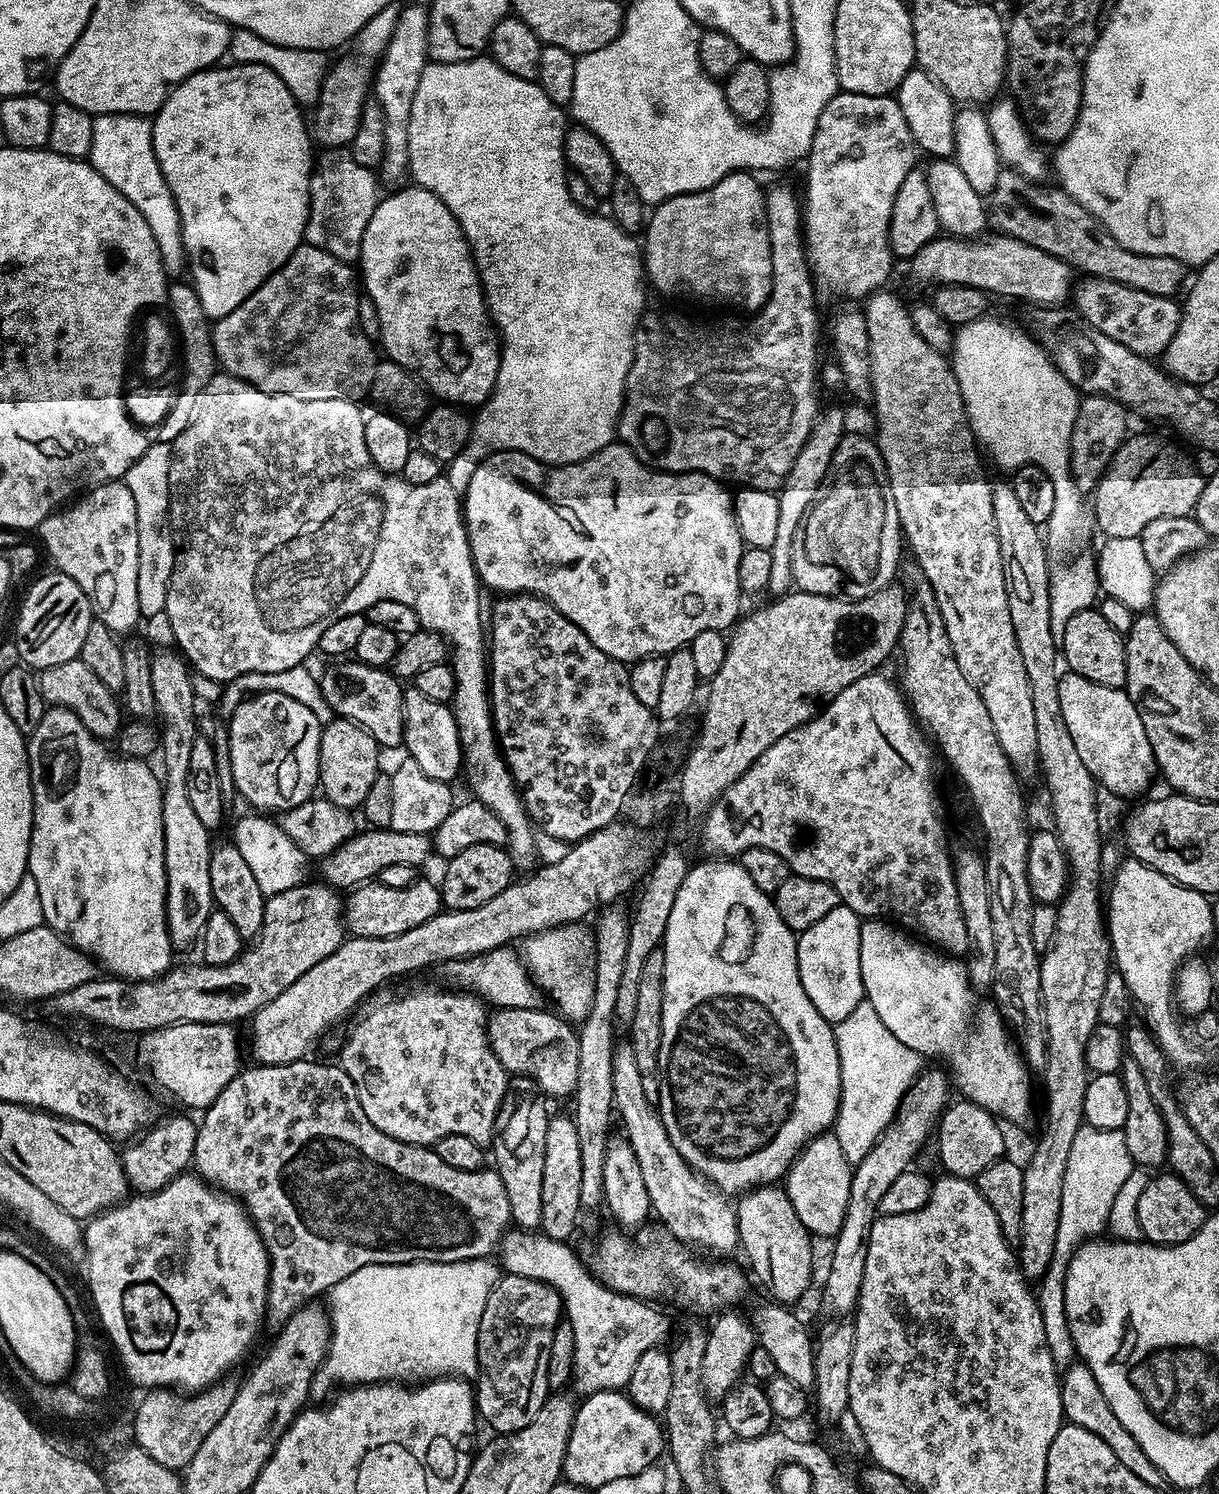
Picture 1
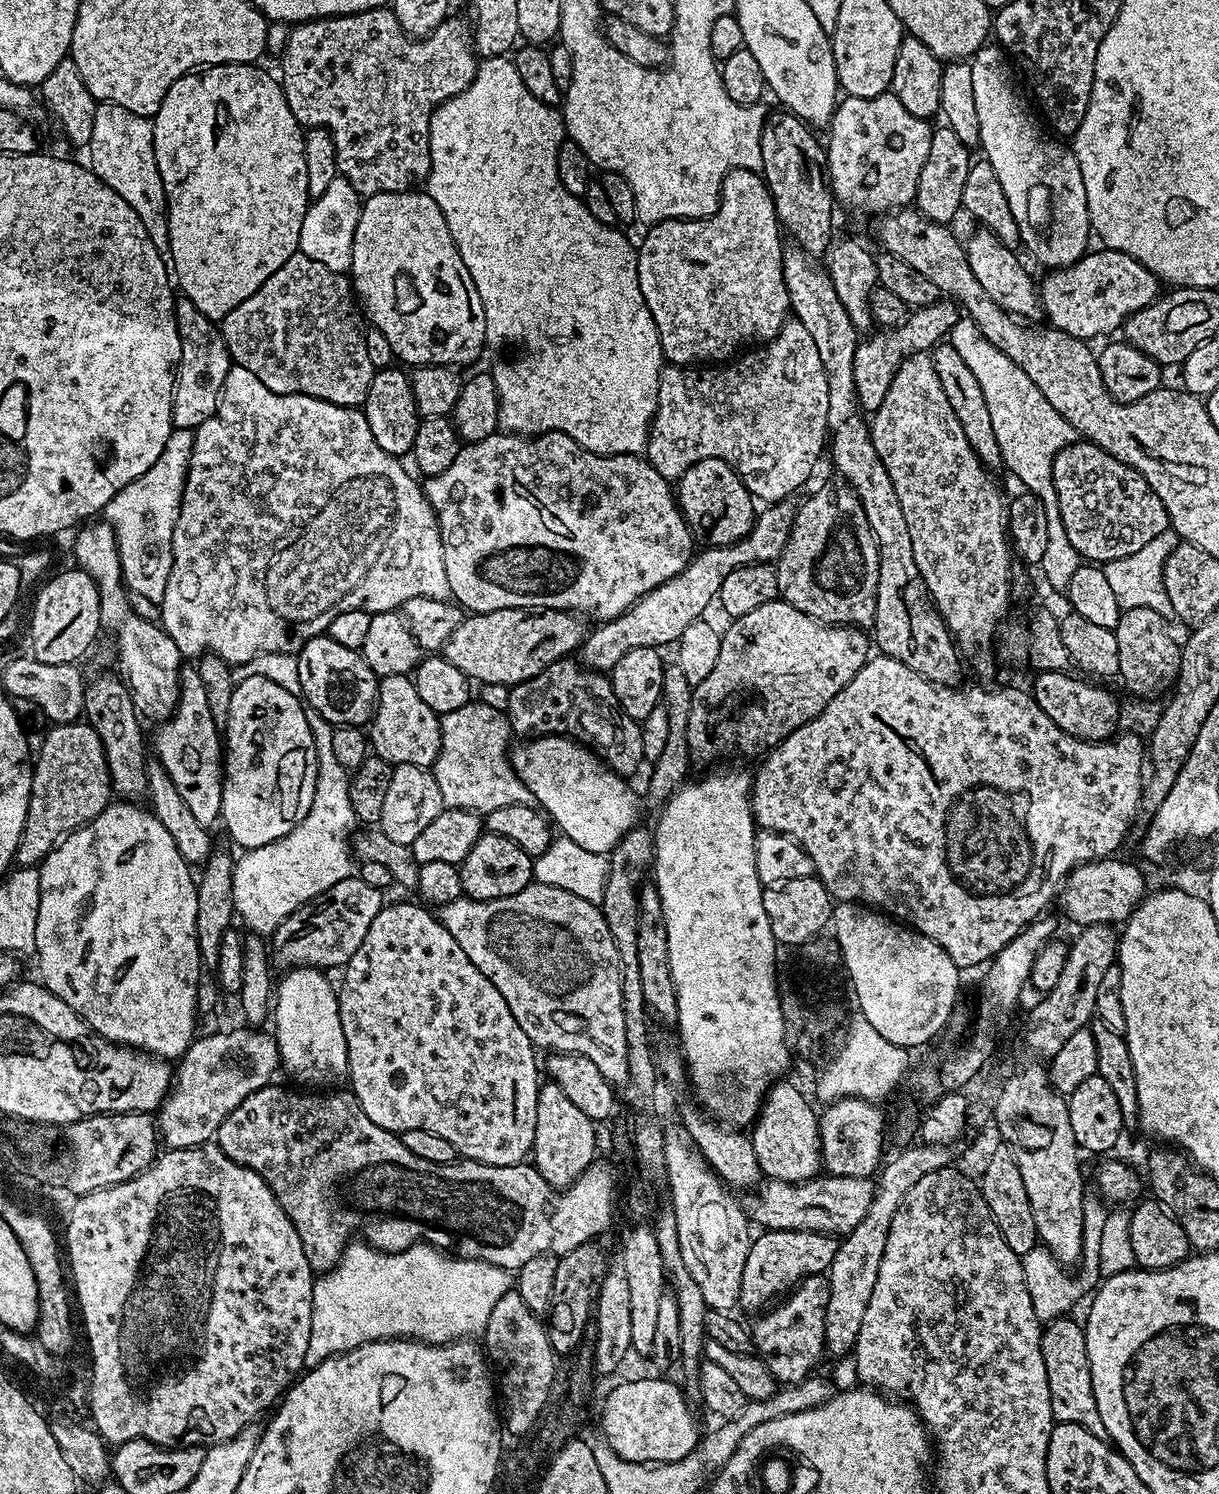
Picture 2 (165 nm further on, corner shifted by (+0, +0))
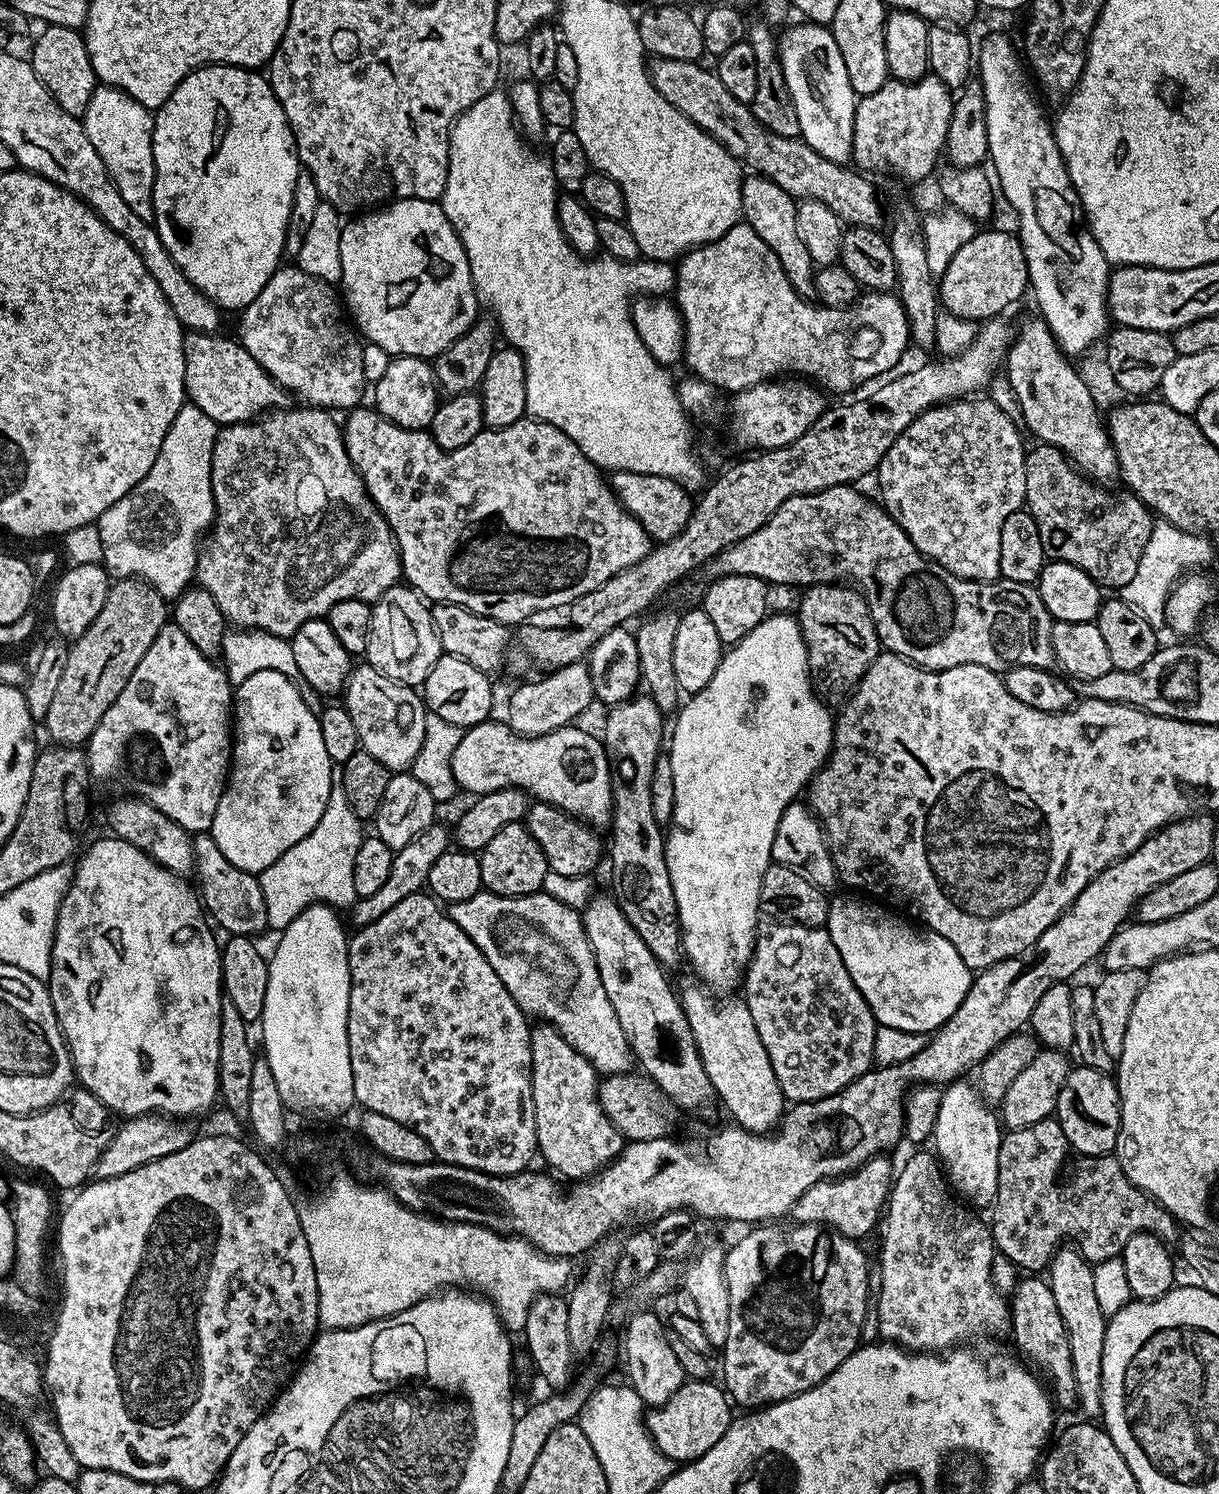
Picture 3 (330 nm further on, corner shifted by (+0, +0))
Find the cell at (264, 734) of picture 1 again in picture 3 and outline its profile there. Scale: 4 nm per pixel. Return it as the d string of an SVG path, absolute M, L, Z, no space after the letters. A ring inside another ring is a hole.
M258 670L246 682L235 685L232 763L218 810L214 810L210 834L218 842L218 850L243 872L259 874L266 866L278 862L290 846L302 842L318 826L326 810L334 783L334 765L322 743L320 717L315 711L312 713L308 702L298 694L296 681L286 678L286 674L278 674L278 670Z

